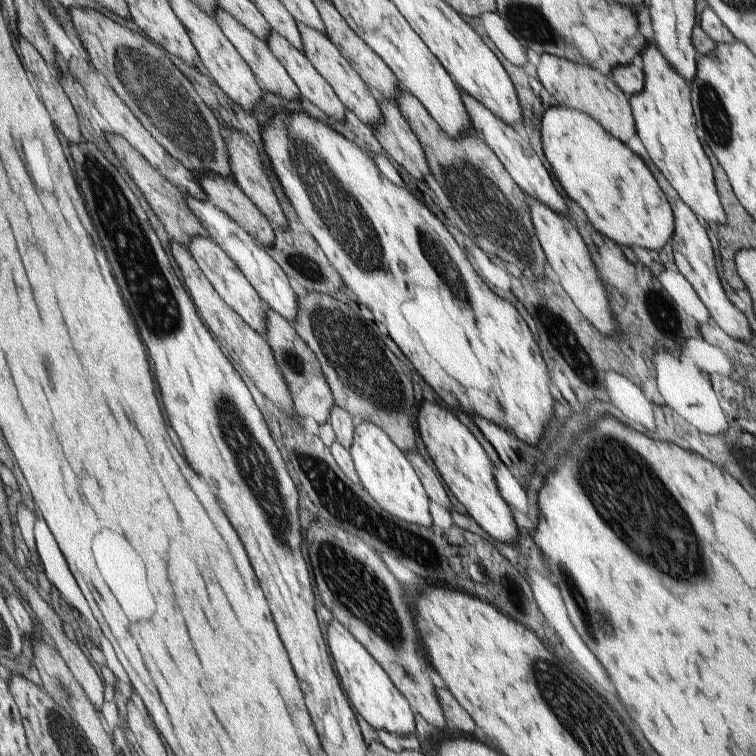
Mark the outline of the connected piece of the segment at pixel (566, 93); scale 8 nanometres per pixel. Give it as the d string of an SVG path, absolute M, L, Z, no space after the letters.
M548 53L540 56L540 62L534 71L534 76L556 98L560 108L572 108L584 112L621 142L628 142L632 136L636 136L637 128L634 128L634 118L630 112L628 98L624 96L624 91L611 76L603 75L595 68L558 58Z

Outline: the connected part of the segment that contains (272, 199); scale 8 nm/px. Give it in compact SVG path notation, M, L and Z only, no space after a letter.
M231 128L226 137L232 176L238 179L238 186L261 209L262 214L278 226L286 226L285 212L274 194L270 178L266 176L262 156L256 143L248 133Z

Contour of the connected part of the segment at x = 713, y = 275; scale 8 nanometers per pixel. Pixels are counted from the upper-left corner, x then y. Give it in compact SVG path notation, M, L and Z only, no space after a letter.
M646 162L646 166L654 174L654 178L660 184L660 188L664 190L668 202L673 204L674 215L676 216L676 229L673 235L672 251L674 251L674 260L678 270L694 288L694 291L698 294L704 306L706 306L711 318L722 328L723 332L726 332L726 335L734 336L738 340L752 338L752 326L750 326L748 318L744 316L744 312L740 312L732 304L732 300L728 298L728 294L722 288L722 282L720 282L720 276L718 276L718 270L716 270L716 258L714 258L712 244L704 228L705 225L700 224L694 212L685 204L673 186L670 186L670 182L664 178L664 174L652 162Z

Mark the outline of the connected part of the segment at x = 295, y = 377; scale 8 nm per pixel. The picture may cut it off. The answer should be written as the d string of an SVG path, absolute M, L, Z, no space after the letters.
M268 309L268 316L266 316L265 321L266 334L264 338L272 349L280 372L283 372L295 410L302 419L312 418L316 424L326 424L326 422L329 422L329 416L335 402L333 391L329 387L314 351L310 350L309 345L290 326L289 319L285 319L275 310Z

